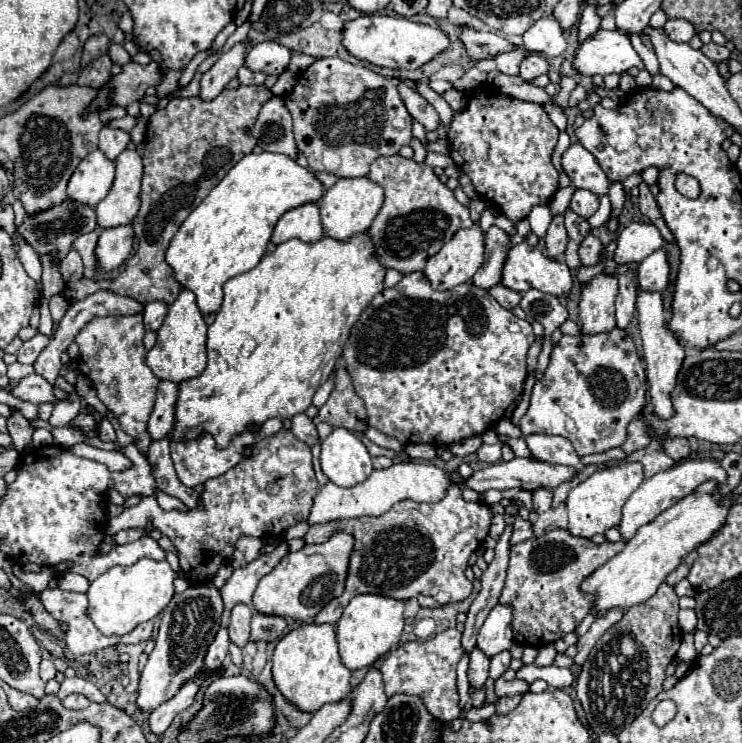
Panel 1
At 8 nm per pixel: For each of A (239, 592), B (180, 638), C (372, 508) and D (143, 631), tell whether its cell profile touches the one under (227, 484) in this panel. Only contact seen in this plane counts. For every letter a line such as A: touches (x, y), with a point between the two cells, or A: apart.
A: touches (227, 580)
B: touches (206, 581)
C: touches (312, 503)
D: apart

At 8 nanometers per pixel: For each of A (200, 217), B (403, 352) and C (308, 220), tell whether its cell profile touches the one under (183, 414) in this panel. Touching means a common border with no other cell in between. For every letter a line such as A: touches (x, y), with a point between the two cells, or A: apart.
A: touches (233, 277)
B: touches (358, 319)
C: touches (300, 240)

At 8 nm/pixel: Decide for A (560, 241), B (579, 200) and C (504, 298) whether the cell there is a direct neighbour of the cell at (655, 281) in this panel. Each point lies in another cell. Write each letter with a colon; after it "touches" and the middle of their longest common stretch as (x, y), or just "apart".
A: apart
B: apart
C: apart

